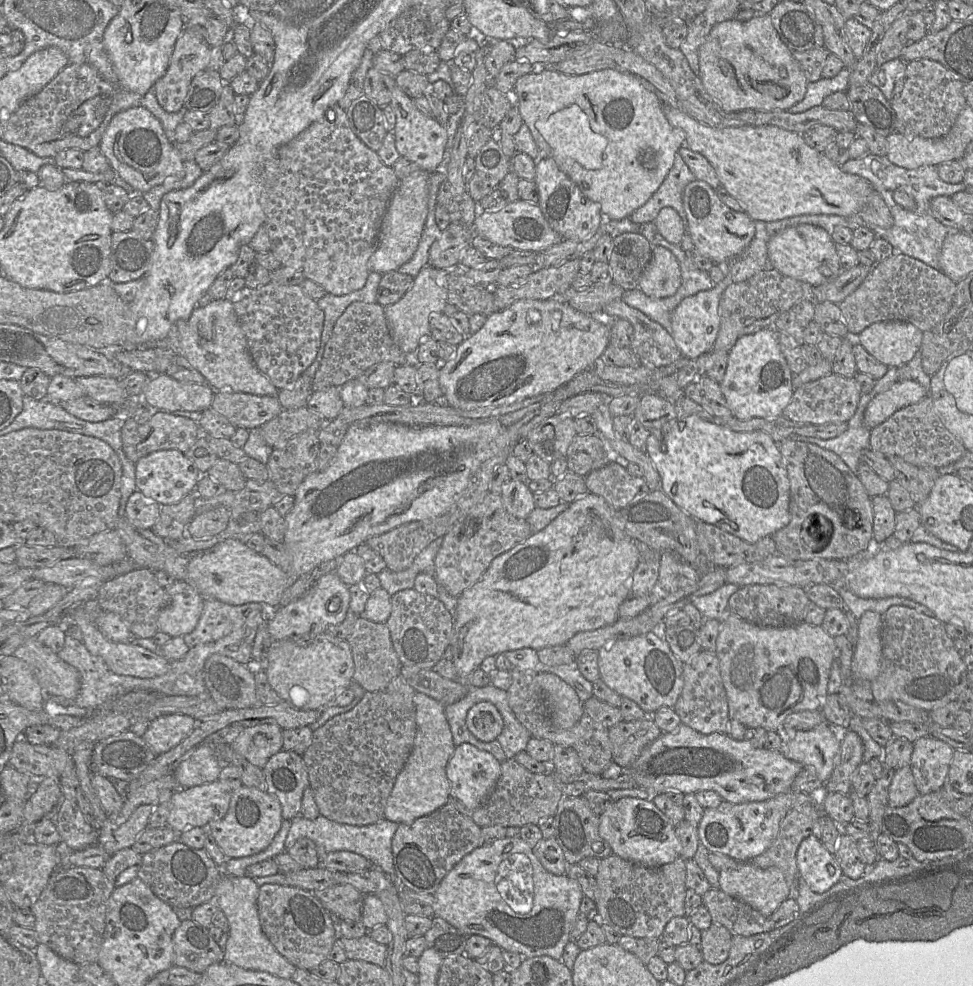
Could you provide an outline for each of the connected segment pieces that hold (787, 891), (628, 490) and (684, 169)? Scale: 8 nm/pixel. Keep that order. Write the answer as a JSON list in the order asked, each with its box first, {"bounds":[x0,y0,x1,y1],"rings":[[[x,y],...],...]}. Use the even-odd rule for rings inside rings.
[{"bounds":[719,861,791,917],"rings":[[[750,861],[719,871],[719,889],[766,917],[791,897],[791,889],[779,868],[759,867]]]},{"bounds":[585,461,649,511],"rings":[[[609,461],[585,476],[588,493],[602,497],[615,511],[621,510],[639,494],[649,492],[643,477],[635,477],[616,461]]]},{"bounds":[628,152,695,232],"rings":[[[678,152],[672,168],[660,187],[628,219],[637,224],[654,222],[661,209],[670,207],[678,212],[683,221],[685,232],[687,232],[687,218],[683,208],[682,194],[685,187],[695,179],[695,176]]]}]

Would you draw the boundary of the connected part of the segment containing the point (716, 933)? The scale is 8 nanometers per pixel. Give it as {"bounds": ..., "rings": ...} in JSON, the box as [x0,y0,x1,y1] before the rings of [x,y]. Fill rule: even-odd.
{"bounds":[700,923,733,964],"rings":[[[712,923],[707,929],[701,930],[700,951],[703,961],[711,964],[718,964],[726,960],[731,948],[733,935],[722,925]]]}

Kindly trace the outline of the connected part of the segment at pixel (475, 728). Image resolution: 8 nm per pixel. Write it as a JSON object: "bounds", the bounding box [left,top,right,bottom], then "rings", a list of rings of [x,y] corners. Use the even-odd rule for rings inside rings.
{"bounds":[466,701,503,742],"rings":[[[483,701],[468,710],[466,726],[477,739],[491,742],[502,732],[503,718],[492,703]]]}

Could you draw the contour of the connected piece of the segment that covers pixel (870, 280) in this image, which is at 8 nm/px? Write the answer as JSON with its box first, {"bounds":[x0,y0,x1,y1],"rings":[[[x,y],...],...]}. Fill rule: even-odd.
{"bounds":[839,251,956,336],"rings":[[[896,251],[889,258],[876,263],[862,284],[839,303],[839,308],[852,336],[882,321],[909,322],[926,332],[945,318],[953,305],[955,294],[956,283],[942,271]]]}

